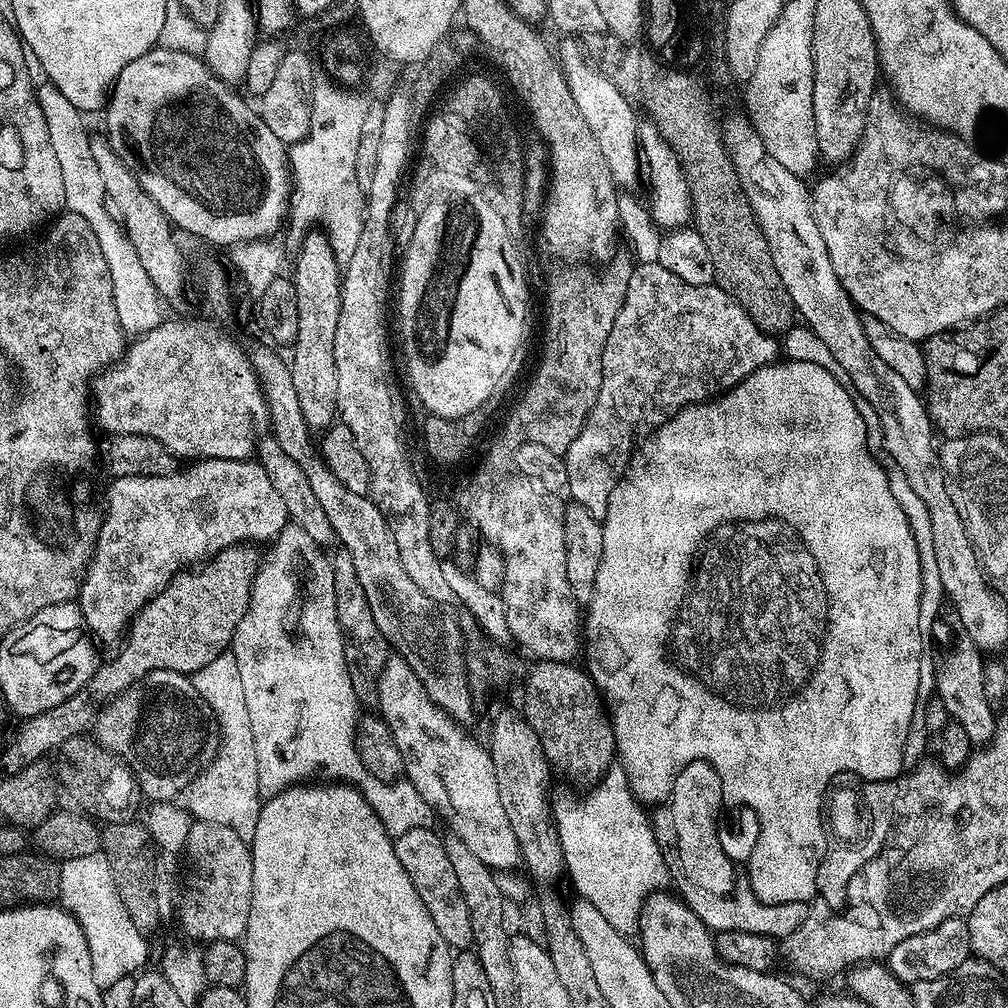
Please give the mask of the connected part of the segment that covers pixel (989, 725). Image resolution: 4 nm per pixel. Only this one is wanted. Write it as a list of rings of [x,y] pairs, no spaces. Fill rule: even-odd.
[[[956,634],[952,640],[952,649],[945,654],[941,664],[939,661],[934,672],[934,692],[948,711],[947,719],[961,728],[974,746],[987,745],[996,732],[997,717],[994,709],[986,702],[985,667],[985,653],[978,646],[974,646],[968,636]]]

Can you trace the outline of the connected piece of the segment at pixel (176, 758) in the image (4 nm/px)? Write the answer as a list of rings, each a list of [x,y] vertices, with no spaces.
[[[152,672],[144,677],[139,686],[129,689],[119,701],[101,713],[94,732],[102,747],[121,756],[132,772],[143,779],[144,788],[151,796],[167,797],[170,801],[175,801],[196,781],[204,771],[206,761],[211,762],[220,748],[220,724],[214,710],[206,706],[202,694],[194,690],[191,679],[182,672]]]

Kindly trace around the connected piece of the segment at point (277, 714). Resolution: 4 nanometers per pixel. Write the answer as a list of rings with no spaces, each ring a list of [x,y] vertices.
[[[331,559],[324,564],[324,578],[322,580],[310,578],[303,581],[303,584],[291,584],[290,580],[286,578],[284,570],[278,570],[266,562],[257,571],[256,579],[252,583],[252,600],[248,604],[242,622],[238,622],[230,651],[234,654],[234,658],[238,658],[238,671],[242,673],[242,691],[246,694],[246,710],[250,710],[250,727],[254,729],[254,754],[258,754],[258,790],[261,797],[267,798],[277,796],[279,792],[285,792],[287,788],[299,785],[301,782],[311,781],[308,780],[311,776],[328,776],[324,778],[332,782],[350,784],[353,788],[357,788],[366,798],[366,802],[370,802],[370,806],[378,814],[382,826],[386,826],[389,836],[395,838],[410,830],[432,828],[437,823],[437,813],[428,805],[426,798],[422,798],[422,794],[418,794],[418,790],[414,790],[411,784],[407,782],[393,782],[391,784],[382,782],[378,778],[374,778],[374,774],[370,774],[370,770],[366,770],[366,766],[362,762],[360,751],[357,748],[358,715],[356,716],[356,711],[358,711],[358,705],[354,686],[350,686],[350,674],[346,670],[346,658],[344,657],[346,641],[344,631],[341,630],[338,622],[338,610],[336,609],[334,594],[334,570]]]

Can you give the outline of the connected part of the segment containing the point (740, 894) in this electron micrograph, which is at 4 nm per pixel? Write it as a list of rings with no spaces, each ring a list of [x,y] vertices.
[[[705,772],[704,780],[696,785],[681,783],[666,806],[657,807],[650,816],[671,887],[713,933],[742,930],[773,938],[794,934],[794,930],[798,930],[807,918],[809,905],[802,902],[763,904],[756,897],[747,875],[723,853],[719,845],[720,808],[725,807],[722,782],[716,772]]]

